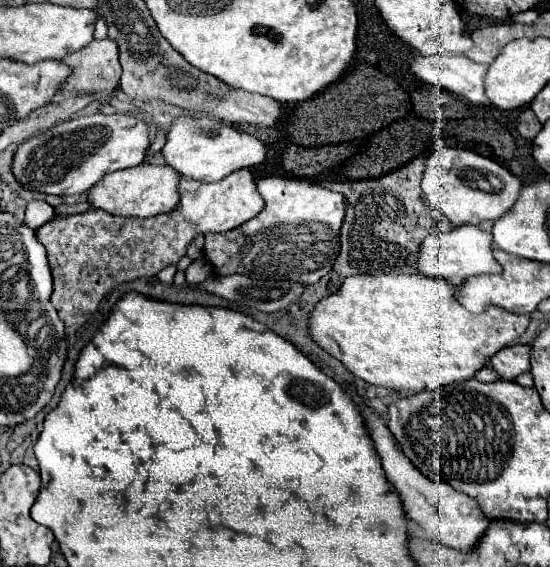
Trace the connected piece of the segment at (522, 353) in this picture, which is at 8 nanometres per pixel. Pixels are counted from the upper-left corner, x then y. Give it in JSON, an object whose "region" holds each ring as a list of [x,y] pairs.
{"region":[[[511,345],[493,355],[491,367],[495,373],[507,381],[515,381],[521,373],[531,369],[531,347],[529,345]]]}

